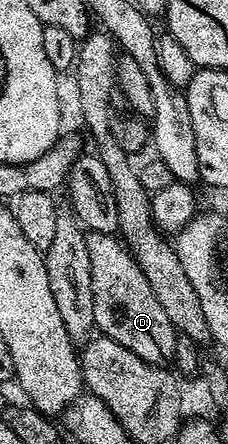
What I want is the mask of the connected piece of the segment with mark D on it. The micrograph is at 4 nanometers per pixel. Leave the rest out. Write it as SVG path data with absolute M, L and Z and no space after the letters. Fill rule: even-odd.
M90 232L85 244L91 262L96 330L131 349L141 360L157 366L168 364L175 356L178 334L128 248L116 236L97 232Z

